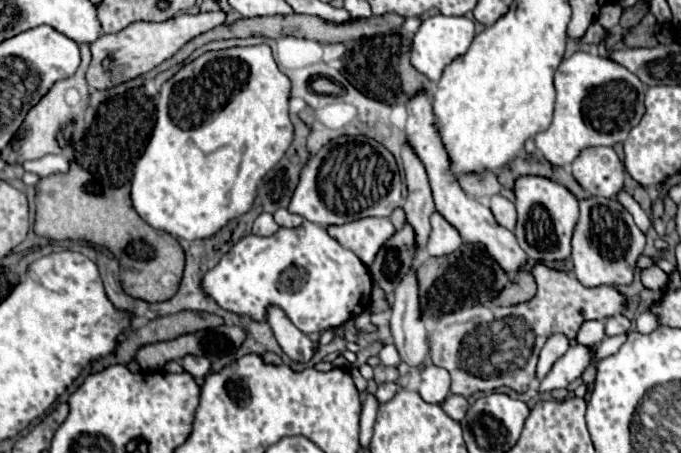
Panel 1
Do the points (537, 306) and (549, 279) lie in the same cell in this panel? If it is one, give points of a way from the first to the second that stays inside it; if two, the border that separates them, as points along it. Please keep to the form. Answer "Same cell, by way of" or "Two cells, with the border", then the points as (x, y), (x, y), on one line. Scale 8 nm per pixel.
Same cell, by way of (554, 299)

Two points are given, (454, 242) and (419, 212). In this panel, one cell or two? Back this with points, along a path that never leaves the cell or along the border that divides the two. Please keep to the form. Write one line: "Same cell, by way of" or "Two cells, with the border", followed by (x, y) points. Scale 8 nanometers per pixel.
Two cells, with the border (424, 252), (427, 247), (427, 242), (432, 230), (430, 225), (430, 217), (433, 215), (433, 212), (436, 211)

